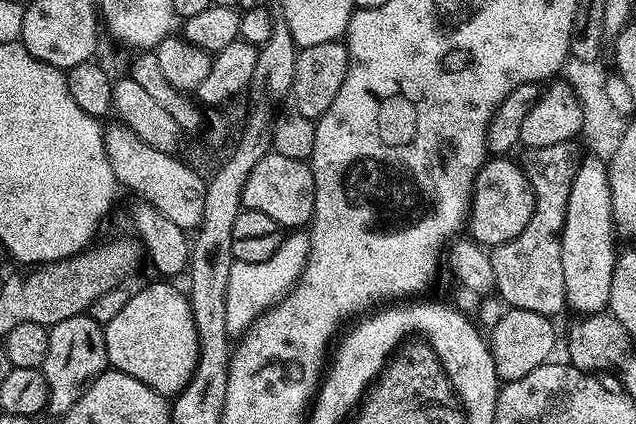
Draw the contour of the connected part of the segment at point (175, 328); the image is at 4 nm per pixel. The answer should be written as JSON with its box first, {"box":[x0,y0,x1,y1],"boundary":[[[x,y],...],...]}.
{"box":[104,280,200,396],"boundary":[[[158,280],[149,286],[144,286],[140,291],[129,293],[126,300],[126,308],[114,316],[104,326],[106,336],[106,352],[108,353],[108,364],[111,369],[120,370],[126,376],[134,376],[134,380],[142,380],[146,388],[165,396],[181,394],[190,384],[194,376],[194,368],[198,364],[200,355],[200,344],[198,342],[198,328],[194,324],[192,315],[192,303],[188,301],[188,295],[182,289],[171,286],[171,281]]]}

